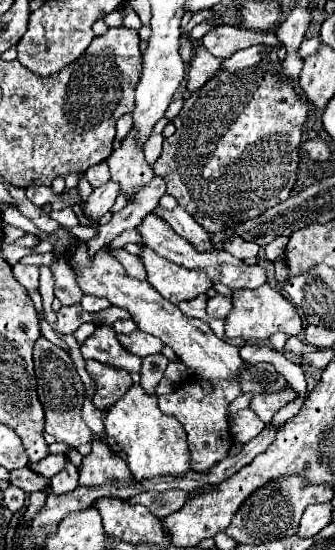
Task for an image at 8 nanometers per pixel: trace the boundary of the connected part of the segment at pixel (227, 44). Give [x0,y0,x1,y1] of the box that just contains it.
[201,25,282,59]

